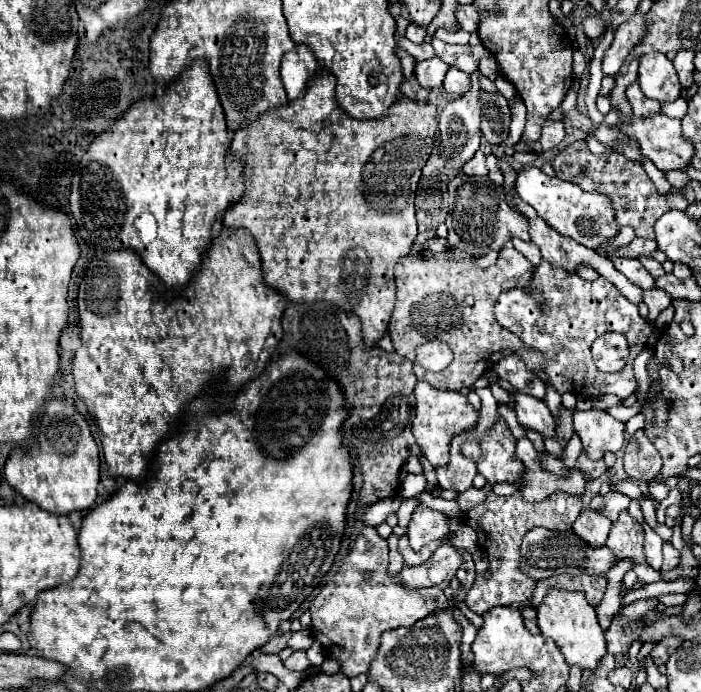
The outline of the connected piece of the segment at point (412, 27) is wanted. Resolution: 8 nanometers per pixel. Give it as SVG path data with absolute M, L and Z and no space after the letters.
M411 23L406 29L405 36L412 42L416 44L421 44L424 42L426 36L426 27L421 27L420 25Z

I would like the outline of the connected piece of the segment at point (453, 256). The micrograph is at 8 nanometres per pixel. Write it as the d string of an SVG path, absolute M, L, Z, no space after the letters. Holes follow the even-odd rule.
M513 247L501 249L497 263L489 269L475 267L473 257L457 249L449 249L445 253L421 251L403 257L395 265L397 301L387 327L395 351L413 361L415 349L421 343L439 339L445 341L455 353L453 363L441 373L413 367L417 381L425 381L439 391L469 389L487 369L491 369L491 365L507 355L519 355L531 369L541 369L543 355L527 349L521 339L517 339L511 331L505 331L493 315L493 307L501 291L517 287L529 289L533 271L535 267ZM467 297L473 297L473 305L467 305Z

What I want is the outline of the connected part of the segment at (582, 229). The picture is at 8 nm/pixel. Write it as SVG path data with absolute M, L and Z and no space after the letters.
M529 167L529 169L521 171L517 175L515 189L517 189L517 195L525 203L529 203L537 211L537 215L541 219L545 219L555 231L559 231L561 235L573 237L577 243L581 243L585 247L599 249L603 243L609 243L619 231L619 227L615 223L613 203L607 195L603 195L599 191L585 193L577 185L573 185L571 181L561 181L557 177L547 177L537 167Z

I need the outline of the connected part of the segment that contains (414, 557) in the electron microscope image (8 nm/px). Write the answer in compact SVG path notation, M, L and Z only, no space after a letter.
M401 535L397 549L399 549L399 553L403 555L403 563L405 563L407 567L415 567L415 565L421 565L423 561L427 561L427 559L433 555L433 551L435 551L441 543L445 543L445 541L447 541L447 539L443 539L443 541L433 541L431 545L425 545L421 551L413 551L413 549L409 547L407 535Z

